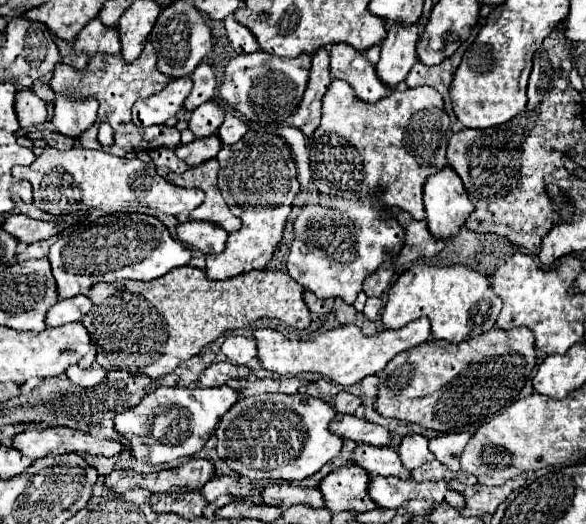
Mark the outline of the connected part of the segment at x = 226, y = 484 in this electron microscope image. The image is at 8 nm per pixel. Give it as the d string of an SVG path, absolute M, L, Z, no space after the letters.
M215 476L211 478L201 490L201 496L207 500L207 502L213 502L217 496L223 496L223 494L229 494L233 498L249 498L257 504L263 504L261 502L261 492L253 486L253 484L241 484L237 482L235 478L231 476Z

